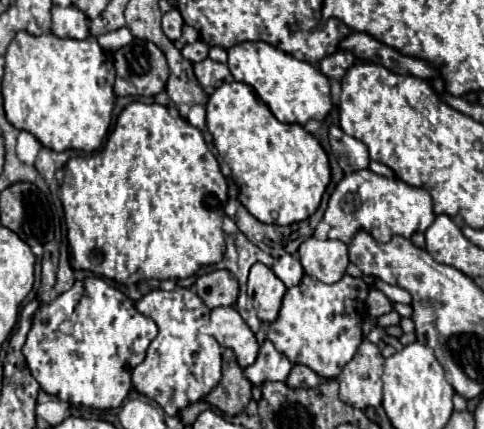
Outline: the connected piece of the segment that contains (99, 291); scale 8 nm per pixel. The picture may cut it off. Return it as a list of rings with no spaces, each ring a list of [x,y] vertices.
[[[92,276],[76,282],[68,292],[60,294],[52,304],[40,306],[36,310],[22,352],[26,356],[26,364],[32,376],[38,380],[40,388],[46,394],[54,394],[70,404],[110,410],[110,408],[118,408],[126,398],[126,394],[130,392],[132,388],[130,374],[144,360],[146,348],[156,338],[156,334],[158,334],[156,324],[150,318],[138,314],[138,310],[128,300],[128,296],[124,296],[114,286],[106,284],[102,278]]]

